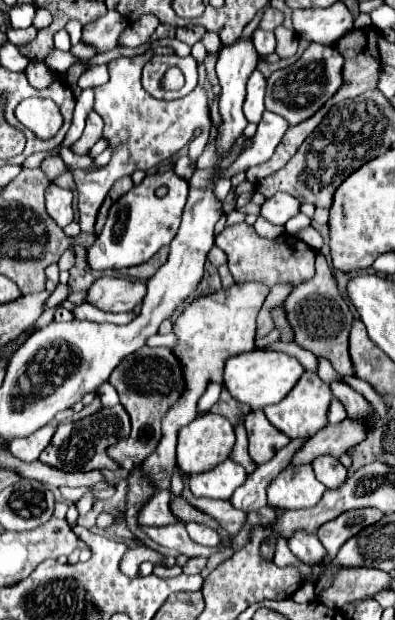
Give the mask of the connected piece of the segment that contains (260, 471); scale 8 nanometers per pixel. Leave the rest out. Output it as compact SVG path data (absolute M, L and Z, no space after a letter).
M292 439L284 449L280 449L276 453L274 459L270 459L268 463L264 465L258 465L254 473L248 475L246 483L230 497L232 505L236 509L242 509L246 513L250 511L258 511L262 507L268 505L268 497L266 497L266 489L272 481L272 477L276 477L288 463L290 463L290 457L294 455L294 451L302 445L304 441L302 439Z

